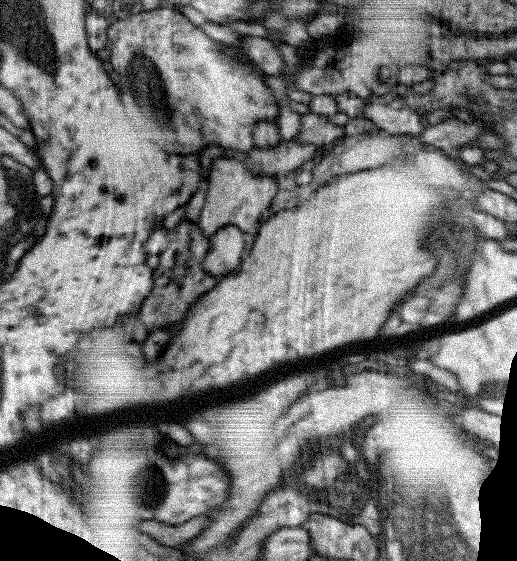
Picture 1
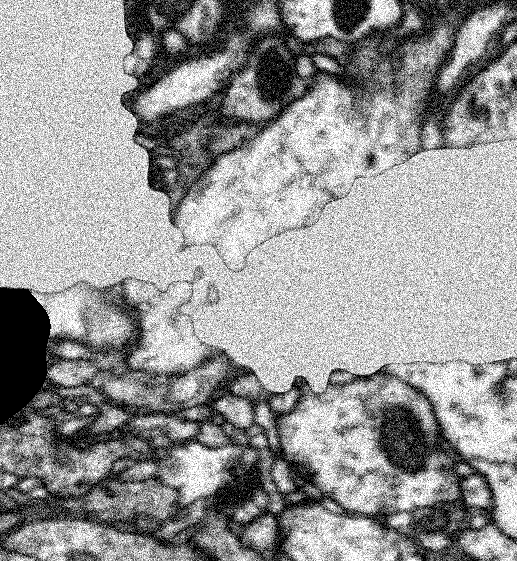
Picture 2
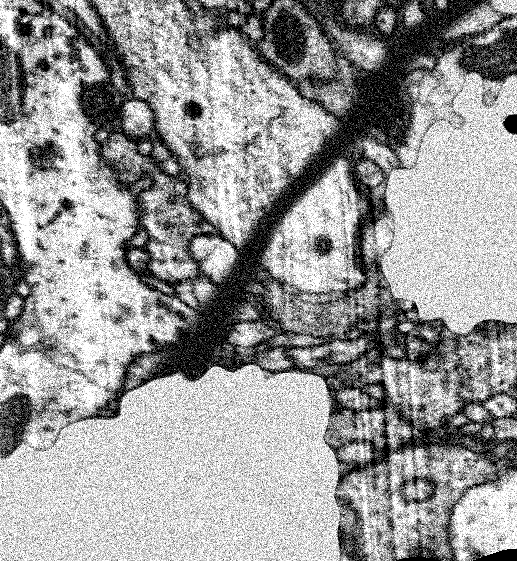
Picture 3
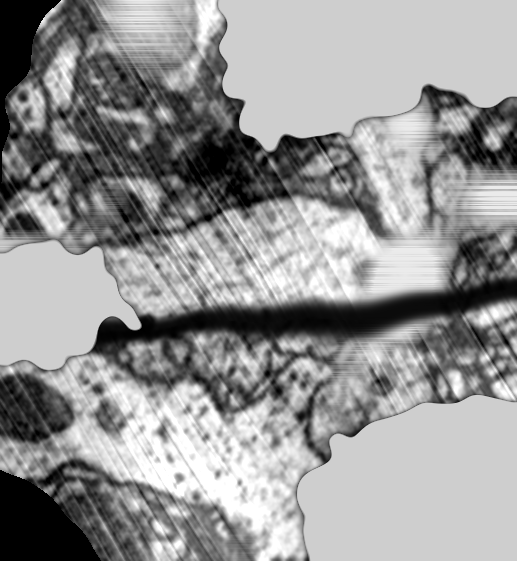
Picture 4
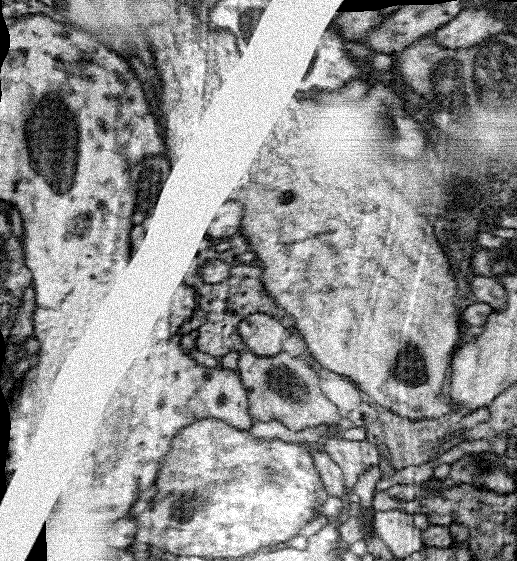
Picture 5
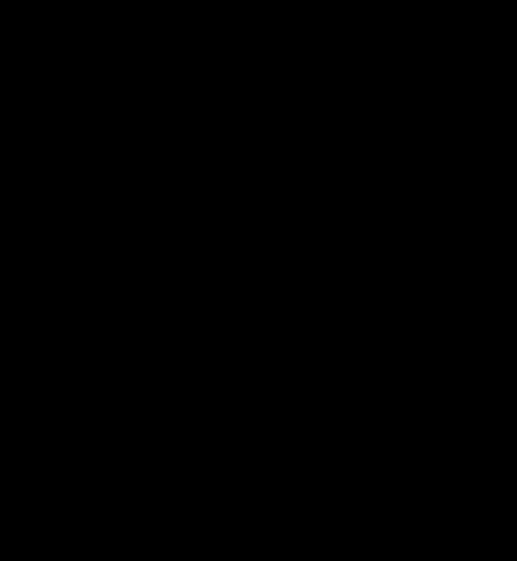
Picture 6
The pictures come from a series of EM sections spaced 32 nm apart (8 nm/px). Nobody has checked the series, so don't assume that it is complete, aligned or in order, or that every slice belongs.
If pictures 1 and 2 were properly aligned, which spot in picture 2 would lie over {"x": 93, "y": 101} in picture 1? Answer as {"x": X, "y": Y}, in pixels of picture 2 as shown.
{"x": 476, "y": 426}

